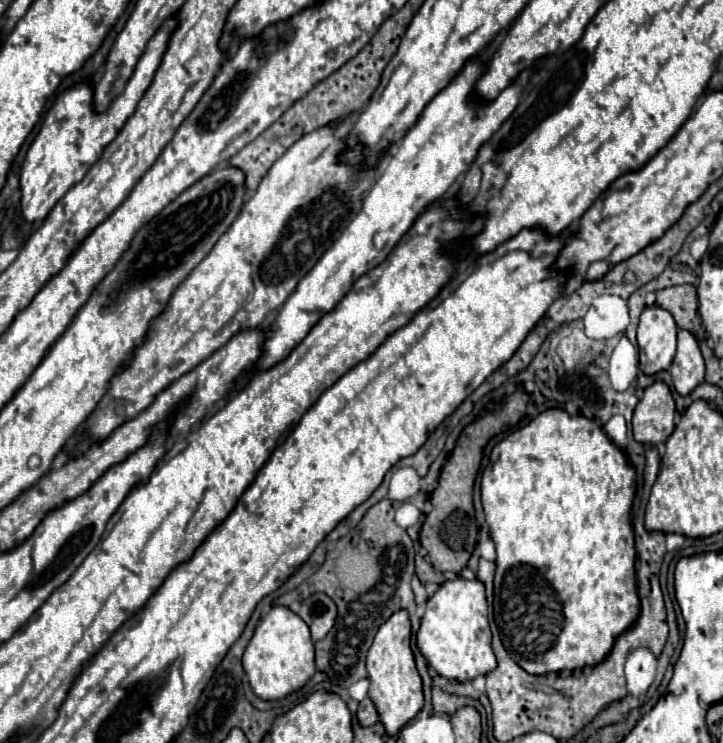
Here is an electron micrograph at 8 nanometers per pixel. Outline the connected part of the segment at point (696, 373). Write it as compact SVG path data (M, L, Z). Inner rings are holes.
M686 330L678 332L678 352L670 366L670 374L676 392L682 396L690 394L698 384L704 382L704 358L696 338Z

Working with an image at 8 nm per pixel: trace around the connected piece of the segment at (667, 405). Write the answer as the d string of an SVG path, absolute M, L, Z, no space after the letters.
M654 382L644 390L632 418L632 432L636 442L656 446L666 442L674 430L674 400L664 382Z

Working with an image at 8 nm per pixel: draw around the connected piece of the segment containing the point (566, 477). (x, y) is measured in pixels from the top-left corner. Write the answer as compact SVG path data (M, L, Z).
M550 408L534 418L530 424L518 428L508 438L498 442L490 454L490 464L484 470L481 480L481 502L486 514L486 522L490 526L490 536L496 544L496 580L494 580L494 622L498 626L502 644L510 658L524 668L528 674L550 674L560 670L576 670L584 666L598 666L606 654L610 654L610 646L614 646L614 638L626 632L640 614L640 598L636 592L636 550L634 550L634 534L630 524L630 506L634 500L634 478L636 472L630 466L626 454L618 450L604 434L602 426L596 420L588 420L584 416L570 416L566 410Z

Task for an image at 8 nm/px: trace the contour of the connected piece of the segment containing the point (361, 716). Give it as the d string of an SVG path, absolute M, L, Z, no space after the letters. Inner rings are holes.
M364 698L360 702L356 718L358 718L360 726L374 726L374 722L378 722L378 712L376 712L376 708L374 708L374 704L372 704L370 698Z

